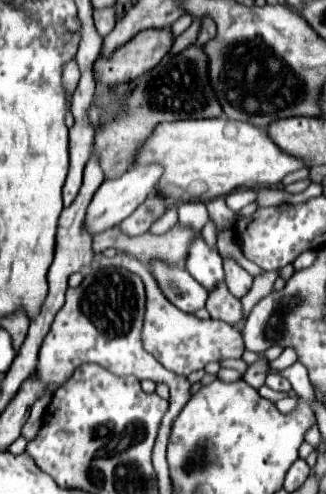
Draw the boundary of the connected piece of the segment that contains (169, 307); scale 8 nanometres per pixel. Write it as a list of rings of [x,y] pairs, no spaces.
[[[118,253],[112,259],[114,265],[124,267],[136,275],[142,277],[146,285],[146,315],[144,315],[144,329],[142,329],[142,343],[148,353],[152,353],[168,371],[176,375],[188,377],[192,371],[204,369],[210,361],[224,361],[224,359],[238,359],[244,353],[244,343],[242,335],[238,333],[236,327],[230,327],[222,321],[216,319],[198,319],[196,315],[186,315],[184,311],[178,311],[166,295],[160,291],[152,271],[144,265],[138,263],[136,259]]]

